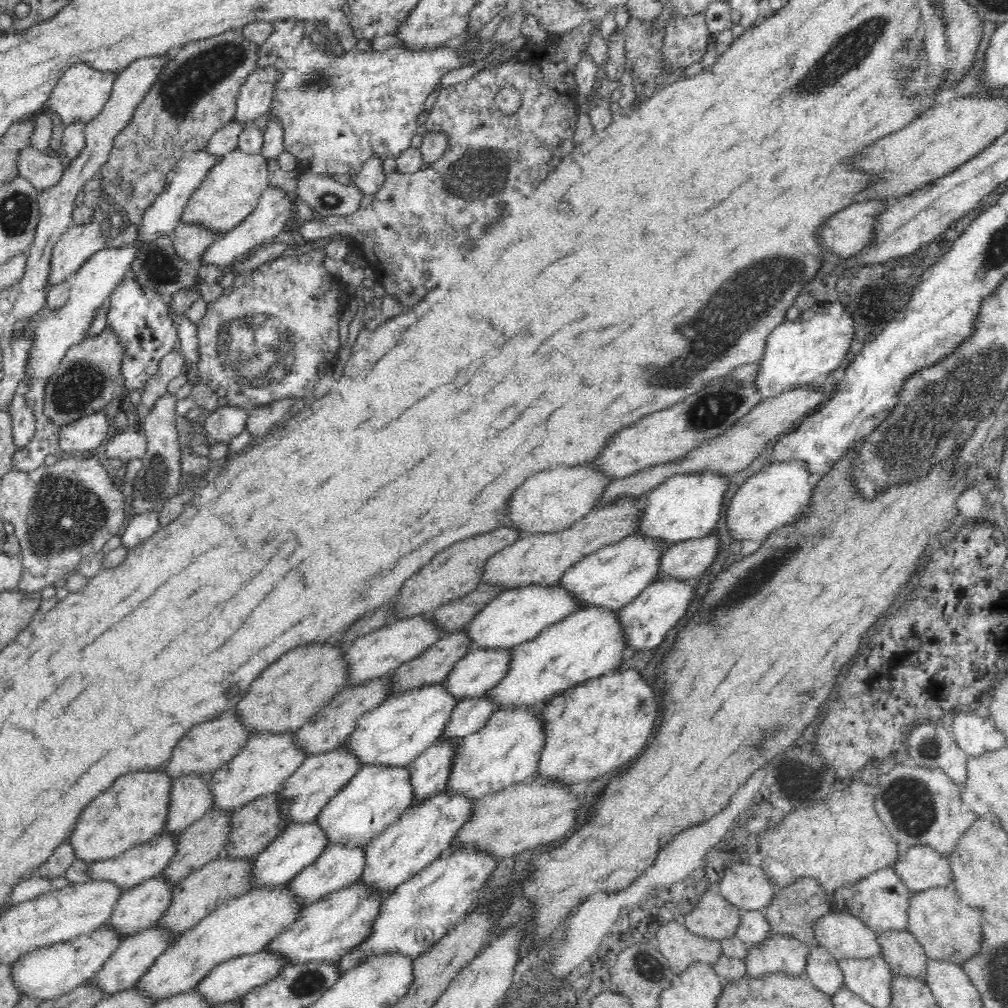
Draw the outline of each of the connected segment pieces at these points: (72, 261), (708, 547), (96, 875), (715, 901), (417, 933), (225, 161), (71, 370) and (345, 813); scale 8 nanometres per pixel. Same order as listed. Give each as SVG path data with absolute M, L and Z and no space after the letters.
M95 208L90 222L70 226L60 235L51 254L46 288L71 278L72 273L77 271L85 260L106 246L107 238L101 229L105 216L103 210Z
M714 534L698 540L672 544L660 554L654 582L666 578L680 582L694 582L714 562L719 546L720 539Z
M160 834L142 845L124 851L124 854L120 856L89 862L86 874L94 882L96 880L100 882L101 880L102 882L116 884L120 890L125 891L130 887L142 884L151 877L158 877L163 868L169 863L174 851L175 838L170 838L166 834Z
M715 890L702 892L686 920L691 931L708 939L730 938L739 923L739 909Z
M457 851L433 860L410 880L384 896L365 939L334 962L338 975L352 971L374 956L418 958L465 918L488 876L499 869L498 860L479 852Z
M237 150L226 154L209 169L206 178L192 193L181 216L182 224L201 226L217 236L232 230L254 212L261 196L268 190L269 171L267 160L260 153Z
M108 328L98 336L87 336L76 346L70 346L62 358L58 370L48 379L44 413L59 427L75 423L86 416L98 414L106 404L125 392L123 379L120 376L120 361L123 348L117 336Z
M364 765L332 798L329 798L328 804L324 805L314 821L317 828L324 833L328 845L365 847L404 814L411 806L411 800L412 791L407 768Z

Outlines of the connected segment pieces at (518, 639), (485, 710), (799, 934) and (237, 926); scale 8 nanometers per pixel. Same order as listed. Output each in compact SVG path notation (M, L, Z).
M556 583L544 587L512 588L502 590L487 602L464 628L465 636L472 649L504 648L510 650L517 644L532 640L548 626L564 620L572 611L578 610L577 604Z
M484 696L474 700L462 700L452 707L437 740L446 742L475 733L486 724L493 712L491 702Z
M803 876L795 878L788 885L776 887L771 901L763 911L772 930L792 934L796 939L814 946L817 944L813 940L812 921L830 910L832 900L832 894L826 892L816 880Z
M286 884L248 890L211 911L196 926L174 937L172 944L155 958L150 969L140 976L133 988L154 1003L192 991L218 963L264 950L265 944L296 918L300 908L301 904L297 904L287 893Z

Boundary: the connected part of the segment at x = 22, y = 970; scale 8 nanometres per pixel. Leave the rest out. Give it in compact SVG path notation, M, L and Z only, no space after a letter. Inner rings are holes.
M103 925L94 932L78 935L70 941L38 947L22 953L13 962L10 979L16 990L30 999L42 1002L58 999L77 987L90 983L90 979L95 977L121 940Z

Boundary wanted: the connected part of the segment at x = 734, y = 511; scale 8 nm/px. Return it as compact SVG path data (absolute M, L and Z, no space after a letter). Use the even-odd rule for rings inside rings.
M786 460L783 463L772 462L748 477L726 506L724 526L728 530L728 536L732 540L766 540L773 530L788 526L788 524L792 524L792 521L798 520L808 508L810 496L812 496L813 488L808 481L810 474L806 465L801 460Z

